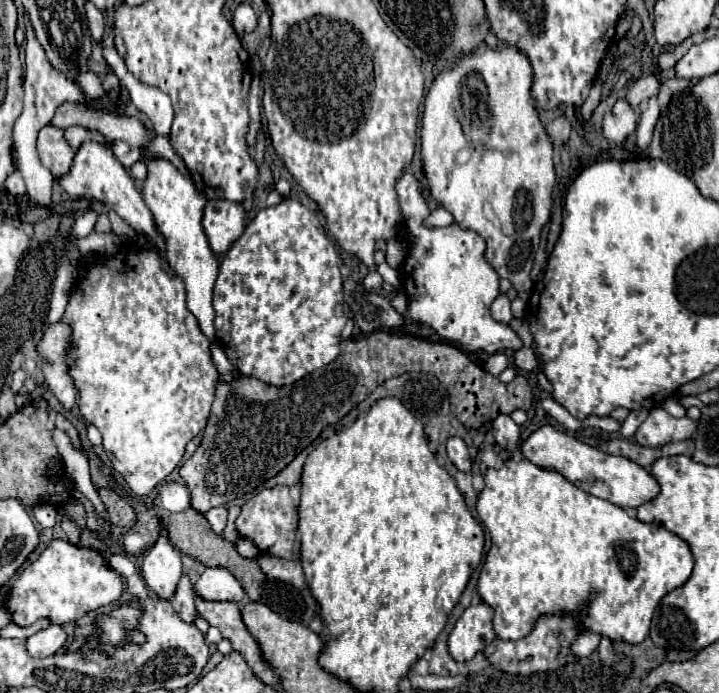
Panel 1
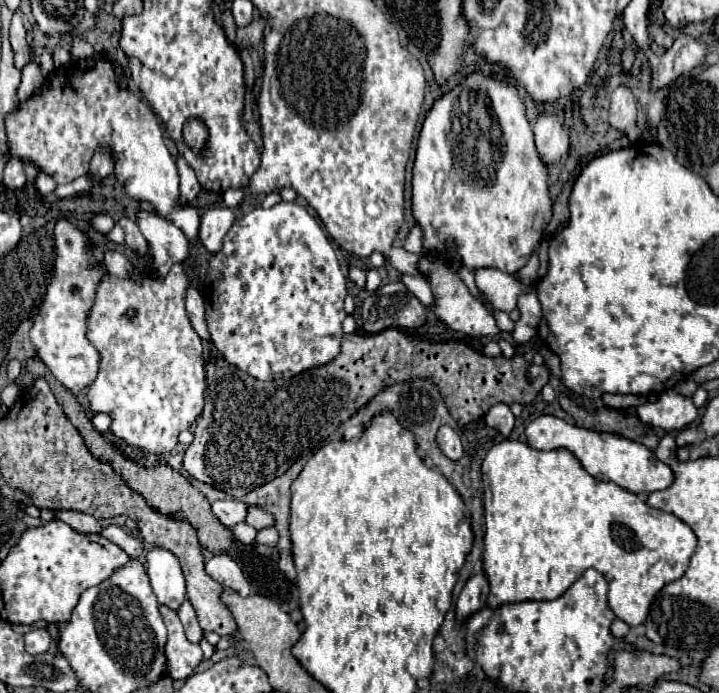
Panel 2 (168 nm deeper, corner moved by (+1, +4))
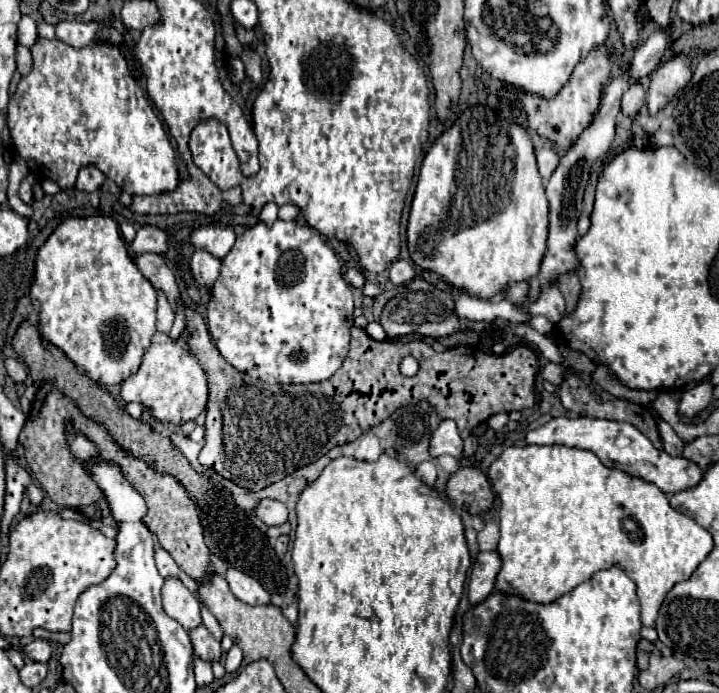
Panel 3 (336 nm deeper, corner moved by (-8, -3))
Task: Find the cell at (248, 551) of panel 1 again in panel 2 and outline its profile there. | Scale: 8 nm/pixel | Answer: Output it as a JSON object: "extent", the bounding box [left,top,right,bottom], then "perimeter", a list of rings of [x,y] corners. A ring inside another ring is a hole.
{"extent":[256,527,278,547],"perimeter":[[[266,527],[266,529],[258,531],[256,541],[262,543],[262,545],[268,545],[268,547],[276,547],[276,543],[278,543],[278,531],[276,531],[276,527]]]}

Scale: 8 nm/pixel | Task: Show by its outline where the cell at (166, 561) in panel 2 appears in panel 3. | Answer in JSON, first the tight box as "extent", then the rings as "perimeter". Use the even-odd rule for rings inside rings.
{"extent":[163,578,201,630],"perimeter":[[[165,578],[163,590],[163,608],[165,612],[175,618],[185,630],[195,628],[201,624],[201,614],[199,614],[199,600],[183,586],[179,578]]]}

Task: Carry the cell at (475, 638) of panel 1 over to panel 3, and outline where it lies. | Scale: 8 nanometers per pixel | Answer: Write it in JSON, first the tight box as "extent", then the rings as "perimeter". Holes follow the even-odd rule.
{"extent":[469,552,501,606],"perimeter":[[[481,552],[479,554],[479,558],[473,566],[471,578],[469,578],[469,602],[471,602],[471,606],[481,604],[493,592],[495,578],[497,578],[499,570],[501,570],[501,560],[499,560],[497,552]]]}

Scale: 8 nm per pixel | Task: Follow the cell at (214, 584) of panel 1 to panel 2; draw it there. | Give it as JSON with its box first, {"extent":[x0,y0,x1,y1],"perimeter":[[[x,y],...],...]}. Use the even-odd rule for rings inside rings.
{"extent":[206,555,250,597],"perimeter":[[[214,555],[206,563],[206,571],[224,587],[234,589],[240,597],[246,597],[250,593],[250,583],[244,577],[242,569],[228,557],[228,555]]]}

